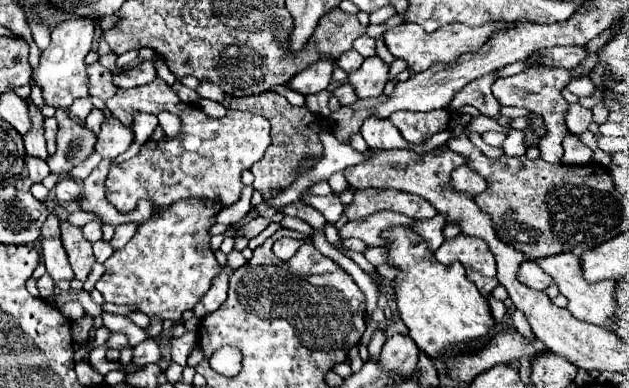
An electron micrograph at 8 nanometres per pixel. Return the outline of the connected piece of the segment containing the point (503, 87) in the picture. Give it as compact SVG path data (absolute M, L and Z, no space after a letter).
M533 67L527 71L521 71L511 77L499 77L493 83L493 95L501 105L509 107L527 107L533 113L539 113L549 127L549 143L539 143L539 157L549 163L561 163L561 141L565 139L565 113L569 103L562 95L563 89L569 83L569 71L567 69L553 69L553 67Z

